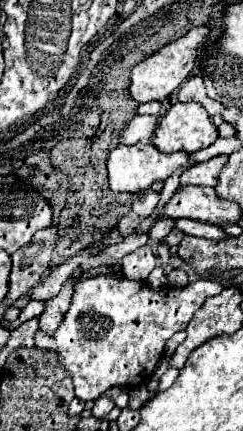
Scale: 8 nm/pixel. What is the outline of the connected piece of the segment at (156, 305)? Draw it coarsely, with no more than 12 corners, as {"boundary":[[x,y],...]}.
{"boundary":[[98,275],[54,335],[76,397],[150,379],[164,343],[224,287]]}

